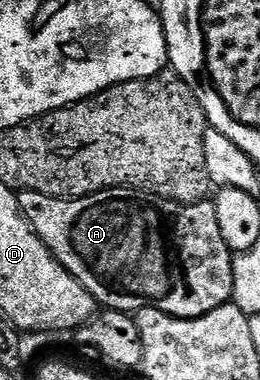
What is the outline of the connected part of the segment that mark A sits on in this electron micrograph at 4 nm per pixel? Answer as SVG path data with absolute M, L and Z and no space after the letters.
M22 190L17 202L33 230L63 269L102 307L136 312L150 306L176 318L198 318L226 305L233 297L234 255L219 232L217 207L212 201L173 202L140 190L104 190L86 198L48 198Z

